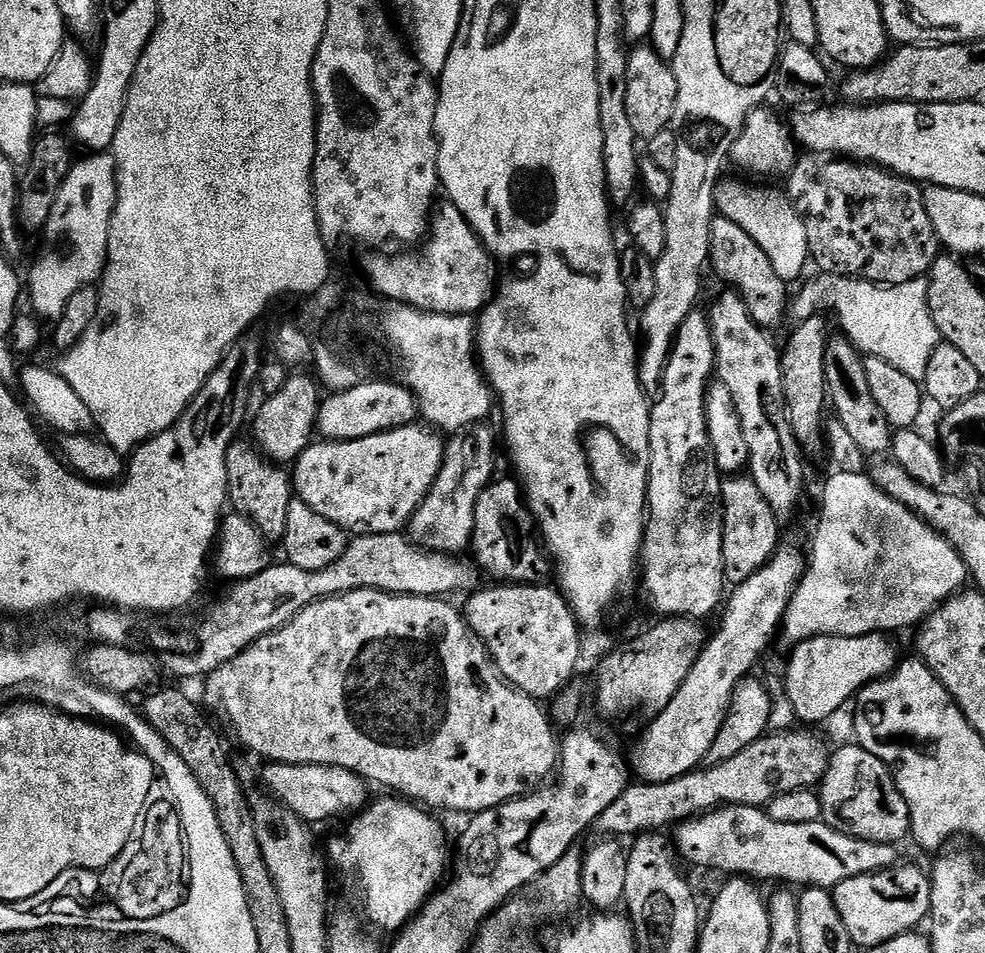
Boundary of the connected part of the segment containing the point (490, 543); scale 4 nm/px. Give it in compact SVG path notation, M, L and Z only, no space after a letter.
M493 479L478 494L474 506L471 559L483 575L485 572L496 579L493 581L505 584L542 584L549 579L548 575L553 575L554 568L546 555L541 537L534 531L537 527L536 518L528 508L522 485L519 479L511 479Z

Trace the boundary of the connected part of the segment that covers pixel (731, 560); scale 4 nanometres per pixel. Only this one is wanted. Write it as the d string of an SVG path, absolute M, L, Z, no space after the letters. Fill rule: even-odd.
M732 474L721 483L719 507L722 509L722 562L724 579L729 585L741 584L754 574L772 556L778 547L781 521L777 520L770 502L762 498L762 490L752 481L751 475Z

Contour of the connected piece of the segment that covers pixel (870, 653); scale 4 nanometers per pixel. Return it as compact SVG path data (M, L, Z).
M872 632L868 636L813 636L802 640L791 649L788 669L784 672L784 692L800 720L808 724L820 724L827 716L832 716L844 703L851 701L857 691L872 680L887 676L898 663L896 648L888 641L887 635Z

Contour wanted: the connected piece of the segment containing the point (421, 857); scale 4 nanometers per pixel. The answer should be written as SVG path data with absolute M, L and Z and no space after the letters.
M388 798L392 800L376 800L373 799L371 803L367 805L359 814L353 815L351 819L347 821L348 824L348 836L340 836L337 840L332 840L328 844L328 852L326 848L326 856L330 861L331 867L336 868L340 872L344 872L344 880L350 887L356 891L358 899L364 903L364 916L373 924L376 928L385 928L386 931L395 933L397 930L404 927L405 924L419 911L424 901L437 891L438 885L441 883L442 877L445 875L444 863L449 863L450 860L450 844L448 848L448 840L444 837L444 828L435 820L431 811L425 810L419 803L409 802L404 798Z

